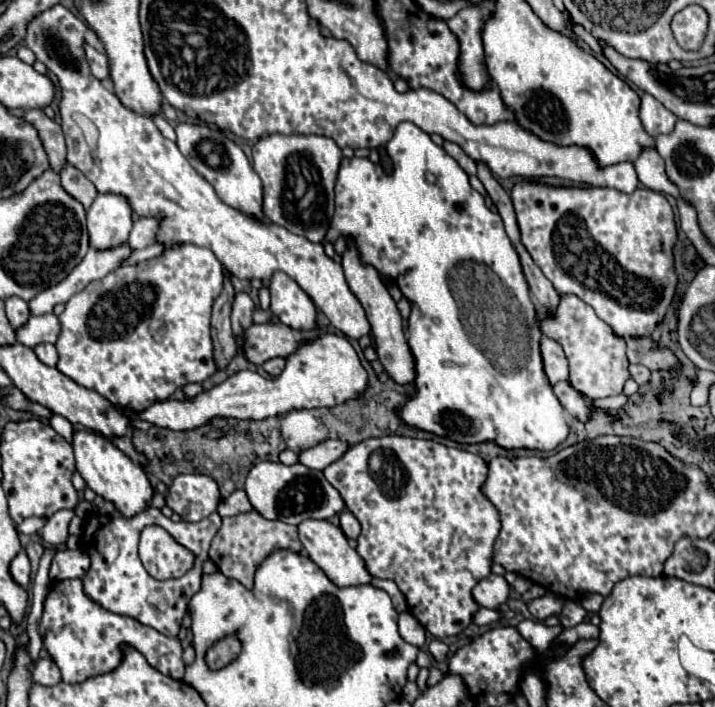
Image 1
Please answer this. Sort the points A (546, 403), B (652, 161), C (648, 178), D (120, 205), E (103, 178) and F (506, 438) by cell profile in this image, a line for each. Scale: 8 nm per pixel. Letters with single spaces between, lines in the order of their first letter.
A F
B C
D
E

